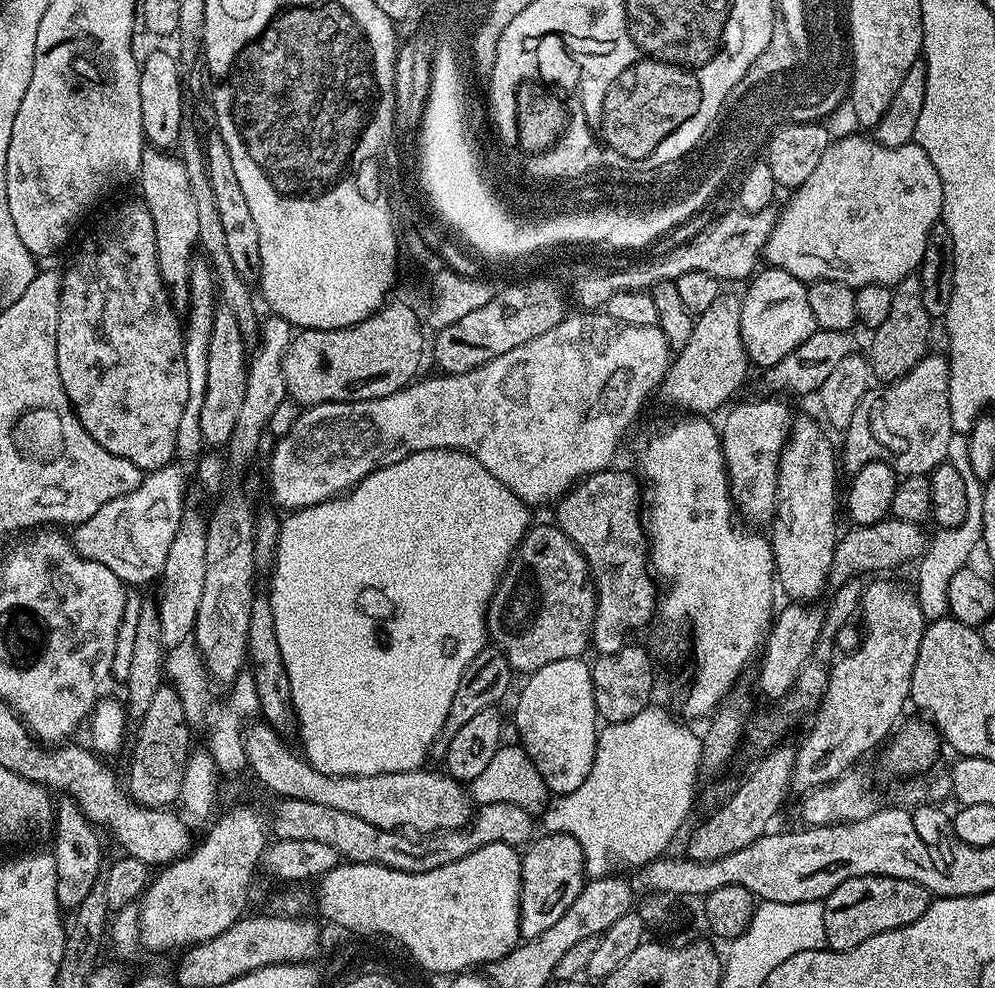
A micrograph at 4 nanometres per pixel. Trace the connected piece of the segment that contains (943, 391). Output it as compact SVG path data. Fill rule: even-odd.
M926 354L900 380L873 386L858 402L850 426L843 429L844 452L842 448L842 468L845 473L857 472L866 462L887 460L888 465L896 472L897 477L928 476L938 465L945 463L947 447L953 434L950 426L950 390L948 389L948 357Z

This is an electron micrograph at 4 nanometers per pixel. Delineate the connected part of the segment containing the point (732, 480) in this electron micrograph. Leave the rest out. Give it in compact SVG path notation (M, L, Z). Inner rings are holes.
M768 399L772 400L744 400L741 404L733 403L727 409L729 412L724 420L724 428L722 424L719 429L724 461L728 467L728 485L732 488L735 507L742 513L745 521L756 526L767 525L776 515L780 455L784 445L788 443L790 425L794 420L794 412L780 401L783 399Z

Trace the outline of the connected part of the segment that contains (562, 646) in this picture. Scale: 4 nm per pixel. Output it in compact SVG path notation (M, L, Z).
M533 523L516 547L514 559L500 585L488 603L486 632L491 643L508 659L513 673L531 674L558 659L583 657L592 642L592 627L596 617L596 583L578 546L555 523Z

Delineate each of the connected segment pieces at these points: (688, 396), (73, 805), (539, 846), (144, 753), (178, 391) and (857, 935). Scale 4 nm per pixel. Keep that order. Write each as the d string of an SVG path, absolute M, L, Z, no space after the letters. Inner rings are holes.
M721 294L714 298L714 303L695 317L690 342L686 342L686 346L675 353L668 366L662 393L678 407L685 408L685 413L707 417L712 414L708 412L716 412L720 407L723 409L748 376L750 361L742 342L740 301L739 295Z
M64 798L64 800L55 805L54 808L54 829L56 828L56 848L51 849L52 857L56 863L56 873L58 874L58 902L61 909L75 910L85 901L86 894L90 892L90 888L94 884L94 880L98 878L99 870L105 863L104 852L100 849L100 836L91 820L84 814L84 809L79 803L72 798Z
M549 832L537 835L523 849L520 869L520 935L529 940L538 938L542 930L550 930L584 888L586 873L582 846L578 846L570 834Z
M162 686L150 701L150 710L138 722L136 745L132 748L132 765L128 768L126 791L144 808L167 809L180 799L185 763L190 751L191 725L175 687Z
M139 199L128 200L120 204L104 220L104 225L89 240L80 244L80 249L72 256L68 269L63 269L60 277L60 313L58 314L58 378L62 378L62 386L66 390L66 398L70 398L76 416L82 422L86 434L98 442L98 446L106 446L110 454L118 454L118 458L126 458L126 462L134 462L142 470L165 468L173 463L176 456L176 439L178 438L178 422L182 422L182 410L186 410L186 394L190 394L190 385L186 379L186 358L184 357L184 330L182 320L178 317L168 287L164 284L162 274L158 270L158 250L154 238L154 218L150 218L150 210Z
M889 876L850 878L823 901L827 947L834 952L845 952L858 946L858 942L866 942L866 938L874 938L874 934L910 926L910 922L926 914L929 903L930 893L909 880Z

